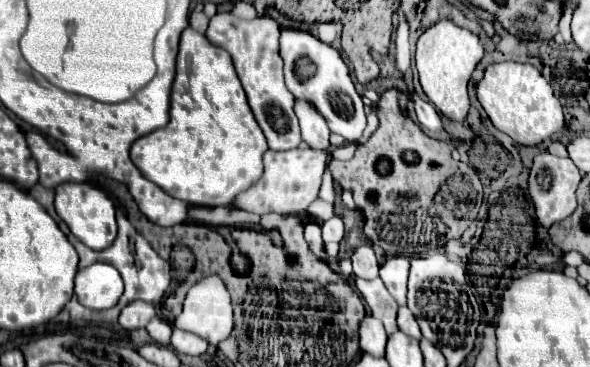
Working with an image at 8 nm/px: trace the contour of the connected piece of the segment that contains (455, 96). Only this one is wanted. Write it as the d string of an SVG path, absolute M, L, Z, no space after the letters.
M438 21L430 29L426 29L418 43L416 43L416 69L420 75L420 85L428 99L436 105L436 109L452 119L452 121L464 121L470 109L468 99L468 81L482 59L484 49L474 33L468 29L462 29L454 25L452 21Z

